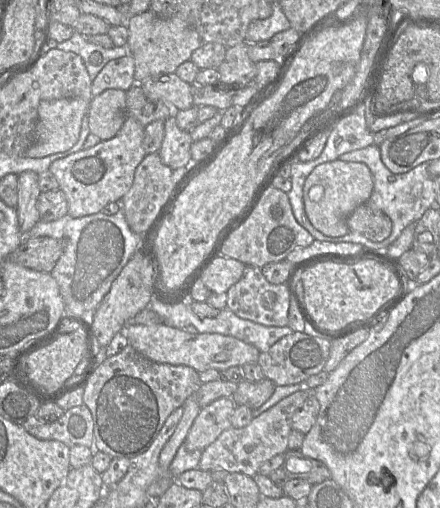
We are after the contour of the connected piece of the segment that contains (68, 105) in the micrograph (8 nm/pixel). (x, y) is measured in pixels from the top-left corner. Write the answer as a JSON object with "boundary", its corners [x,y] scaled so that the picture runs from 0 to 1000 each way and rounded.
{"boundary":[[[182,193],[93,199],[80,252],[80,280],[57,301],[61,311],[100,311],[161,293],[177,278],[186,234],[198,226],[202,203]]]}

